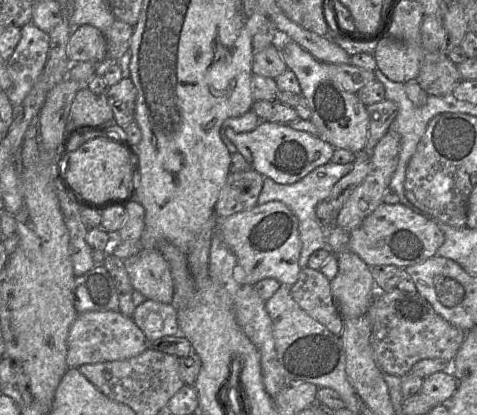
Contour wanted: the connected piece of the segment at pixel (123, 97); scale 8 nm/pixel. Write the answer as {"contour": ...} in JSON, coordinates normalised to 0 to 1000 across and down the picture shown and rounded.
{"contour":[[[273,186],[256,188],[247,200],[220,219],[224,243],[239,277],[239,289],[260,308],[283,292],[285,212]]]}

